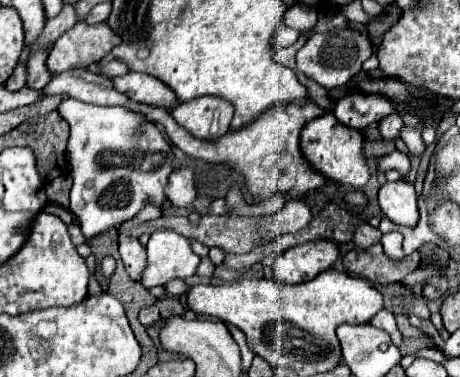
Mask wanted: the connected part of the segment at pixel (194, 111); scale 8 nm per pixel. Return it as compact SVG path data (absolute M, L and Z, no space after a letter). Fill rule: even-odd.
M201 96L197 100L189 100L189 102L181 102L173 108L171 116L175 118L175 122L179 126L183 126L189 134L193 134L195 138L203 138L203 140L215 140L227 132L229 132L229 122L233 118L233 106L229 102L225 102L223 98L215 98L215 96ZM213 123L218 123L215 134L212 134L210 128Z

